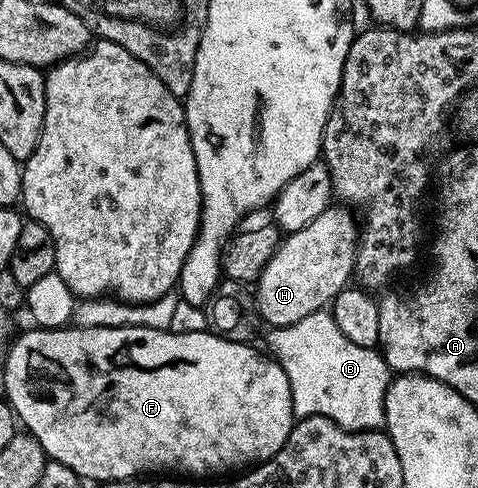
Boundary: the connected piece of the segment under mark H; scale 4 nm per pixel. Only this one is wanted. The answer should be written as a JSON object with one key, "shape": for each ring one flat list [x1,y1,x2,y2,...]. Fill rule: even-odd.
{"shape":[[331,205,316,217,316,221,308,221,304,229,289,232,279,242,256,280,261,322,271,328,287,327,308,317,308,313,329,308,354,275,359,230,353,210]]}

